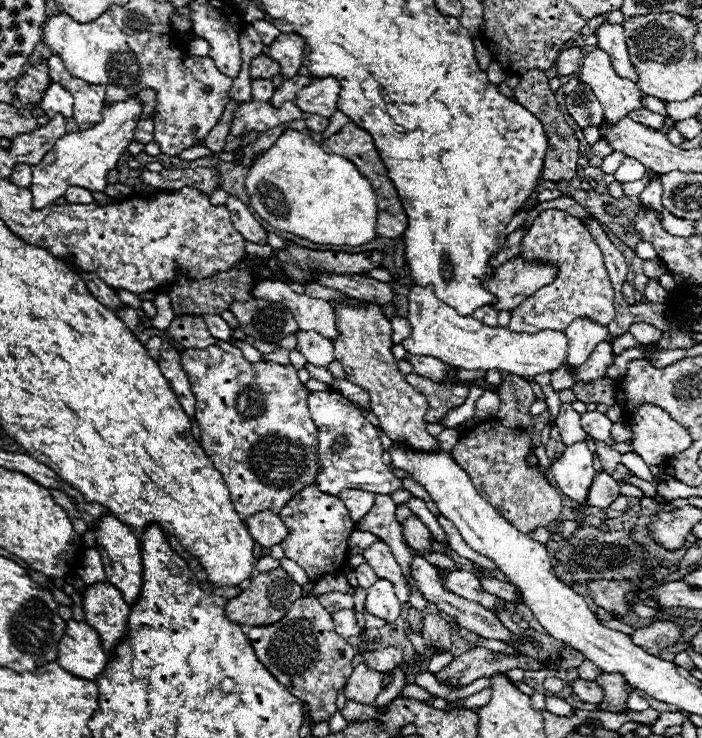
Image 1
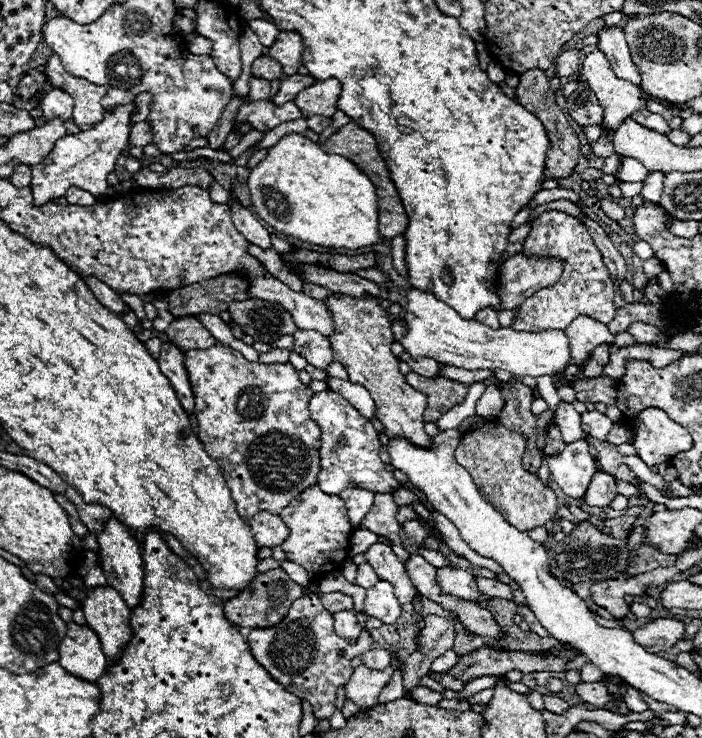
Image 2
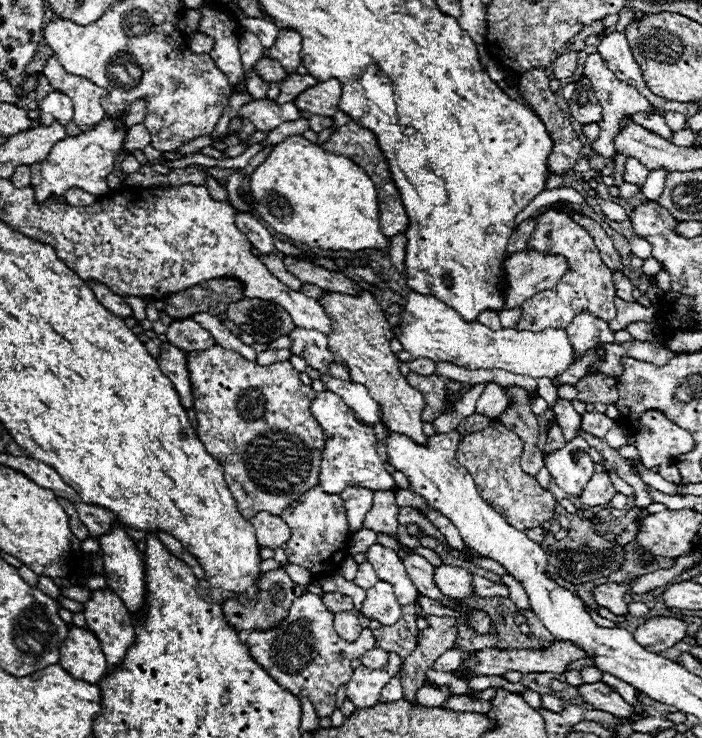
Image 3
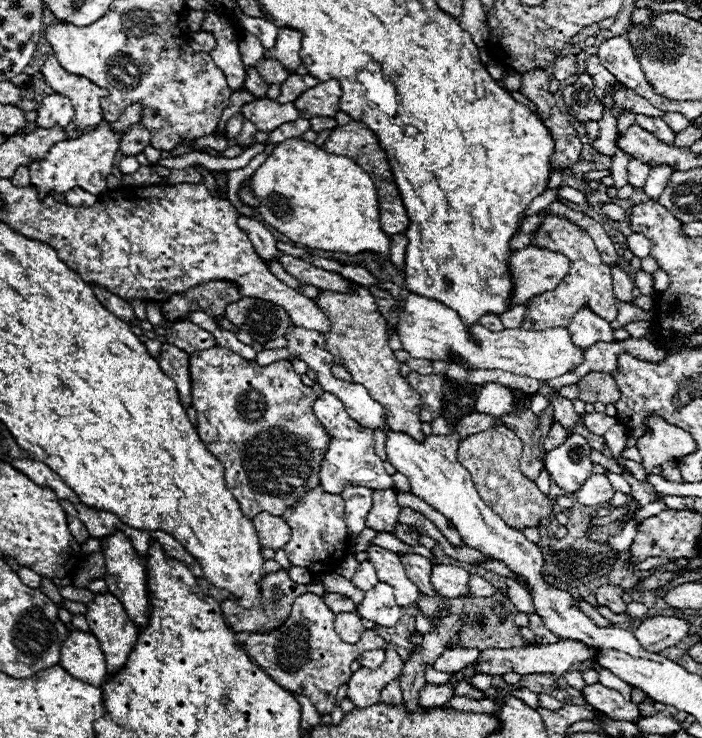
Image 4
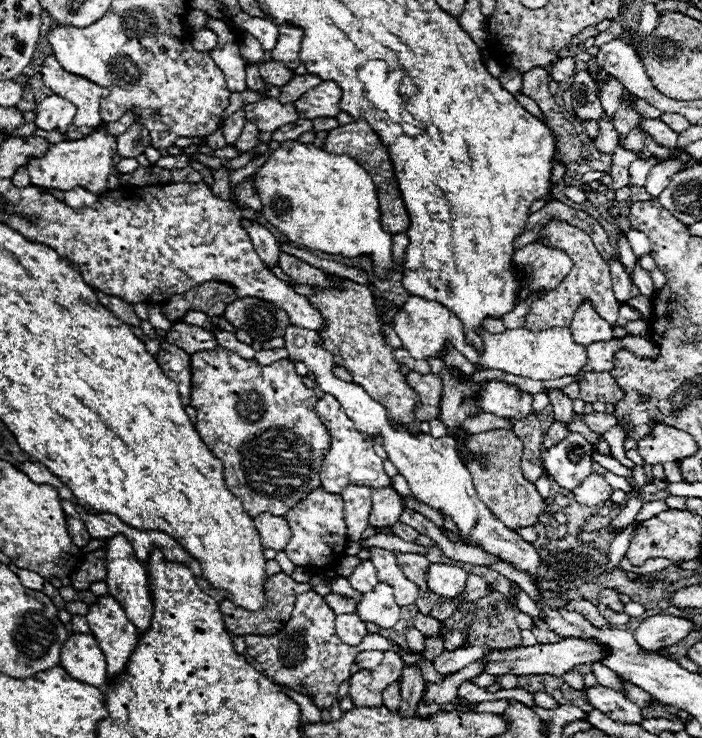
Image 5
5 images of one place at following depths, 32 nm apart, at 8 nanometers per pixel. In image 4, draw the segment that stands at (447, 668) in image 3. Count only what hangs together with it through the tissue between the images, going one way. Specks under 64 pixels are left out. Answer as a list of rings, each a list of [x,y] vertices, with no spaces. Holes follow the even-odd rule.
[[[450,648],[450,650],[446,650],[436,662],[434,662],[434,670],[438,670],[438,672],[450,672],[450,674],[454,674],[454,672],[458,672],[458,670],[462,670],[466,664],[470,664],[470,662],[474,662],[476,658],[478,658],[478,654],[480,654],[480,650],[462,650],[462,648]]]

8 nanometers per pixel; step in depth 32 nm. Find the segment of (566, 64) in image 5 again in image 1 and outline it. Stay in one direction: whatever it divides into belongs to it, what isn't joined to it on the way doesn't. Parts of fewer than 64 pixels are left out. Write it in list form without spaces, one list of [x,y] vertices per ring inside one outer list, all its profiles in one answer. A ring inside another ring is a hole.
[[[568,48],[568,50],[564,50],[560,56],[558,56],[558,60],[556,60],[556,66],[558,66],[558,72],[562,74],[562,76],[568,76],[568,74],[572,74],[572,72],[578,72],[578,68],[580,68],[580,58],[582,58],[582,48]]]

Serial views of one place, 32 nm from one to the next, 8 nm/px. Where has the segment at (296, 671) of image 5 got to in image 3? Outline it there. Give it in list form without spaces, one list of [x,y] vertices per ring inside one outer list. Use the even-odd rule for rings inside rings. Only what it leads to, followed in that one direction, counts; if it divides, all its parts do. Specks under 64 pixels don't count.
[[[306,592],[292,602],[282,626],[276,626],[272,630],[254,630],[246,640],[252,658],[262,664],[262,668],[266,668],[266,672],[282,688],[296,696],[308,698],[318,718],[332,716],[336,710],[336,690],[352,676],[350,662],[354,658],[360,658],[362,652],[374,648],[376,642],[368,628],[362,630],[356,642],[346,642],[334,632],[332,620],[334,614],[328,612],[328,608],[322,604],[322,598]]]

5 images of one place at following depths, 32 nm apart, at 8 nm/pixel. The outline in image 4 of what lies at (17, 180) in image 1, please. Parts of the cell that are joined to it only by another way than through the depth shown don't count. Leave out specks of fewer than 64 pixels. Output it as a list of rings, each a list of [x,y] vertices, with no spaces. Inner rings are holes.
[[[20,166],[20,168],[16,168],[16,172],[14,172],[14,176],[10,178],[16,186],[30,186],[30,170],[28,170],[28,166]]]

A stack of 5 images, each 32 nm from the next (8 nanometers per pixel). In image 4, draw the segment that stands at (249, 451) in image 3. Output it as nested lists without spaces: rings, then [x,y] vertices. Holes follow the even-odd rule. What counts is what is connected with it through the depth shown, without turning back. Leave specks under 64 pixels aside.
[[[214,346],[206,352],[190,354],[190,378],[192,406],[198,414],[198,436],[206,444],[208,452],[222,460],[228,490],[240,502],[242,514],[246,518],[252,518],[258,512],[280,516],[286,508],[294,506],[308,490],[320,486],[318,472],[328,448],[328,436],[312,412],[312,404],[318,394],[310,386],[302,384],[290,360],[280,360],[270,366],[258,366],[256,362],[244,360],[232,350]]]

